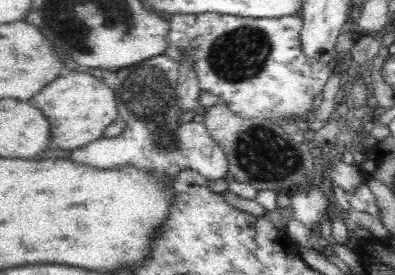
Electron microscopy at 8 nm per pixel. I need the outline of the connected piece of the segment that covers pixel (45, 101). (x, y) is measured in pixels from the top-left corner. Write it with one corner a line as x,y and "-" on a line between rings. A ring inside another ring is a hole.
78,65
64,75
66,77
60,77
54,83
46,85
38,95
30,99
30,103
48,117
54,148
70,151
103,138
107,127
119,117
119,111
113,89
103,80
88,75
86,71
82,73

